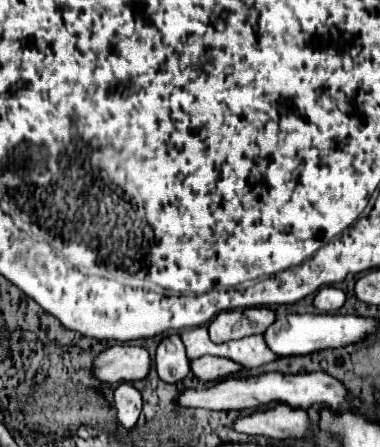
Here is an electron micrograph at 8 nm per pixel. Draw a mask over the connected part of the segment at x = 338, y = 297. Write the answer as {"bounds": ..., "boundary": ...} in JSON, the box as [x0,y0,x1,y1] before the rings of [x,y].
{"bounds":[313,286,345,312],"boundary":[[[325,286],[317,292],[315,300],[313,300],[313,306],[319,310],[319,312],[337,312],[345,302],[345,292],[339,290],[339,288],[333,288],[333,286]]]}

